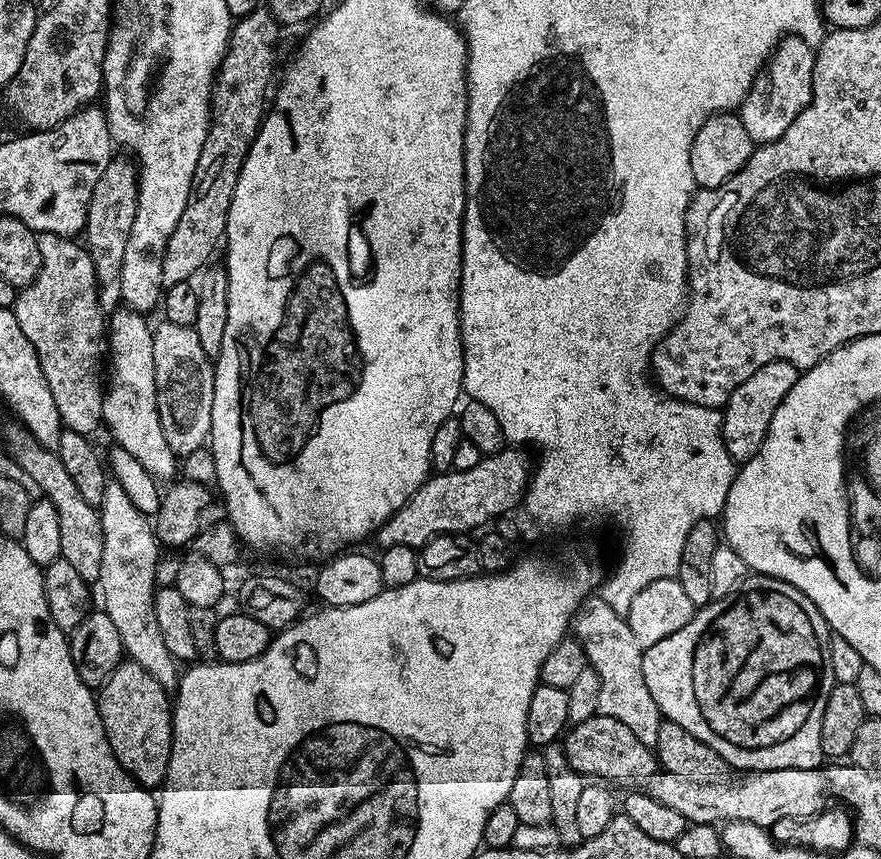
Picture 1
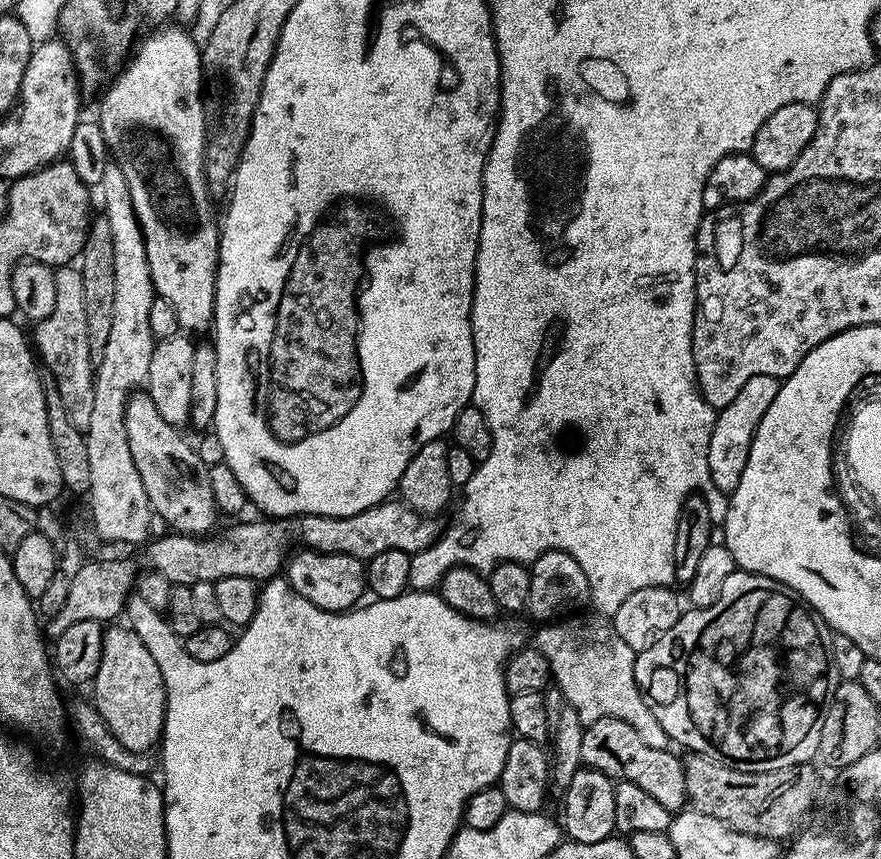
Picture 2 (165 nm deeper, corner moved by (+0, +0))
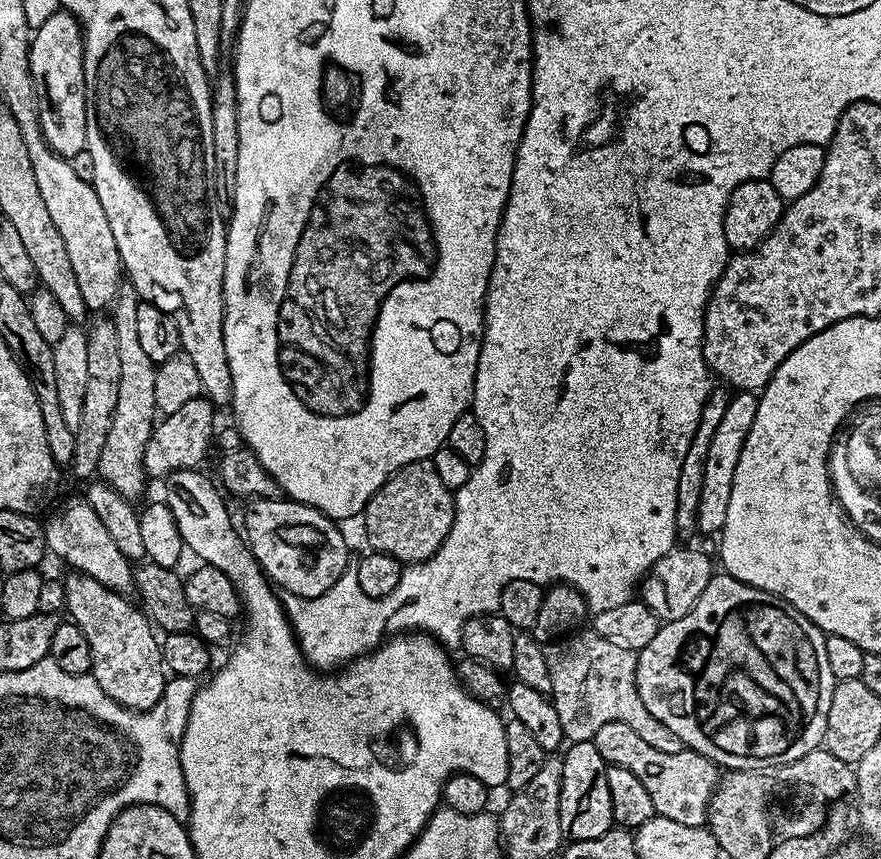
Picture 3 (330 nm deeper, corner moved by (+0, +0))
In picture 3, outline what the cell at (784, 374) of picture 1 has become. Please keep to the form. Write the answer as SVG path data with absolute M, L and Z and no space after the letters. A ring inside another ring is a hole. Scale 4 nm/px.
M737 391L730 406L726 406L726 415L714 429L714 438L706 454L706 471L702 477L702 498L698 501L696 527L701 533L719 534L724 530L726 510L730 506L730 490L734 490L734 470L738 470L738 458L742 458L742 446L746 446L746 434L750 434L750 426L754 426L757 414L757 393Z

